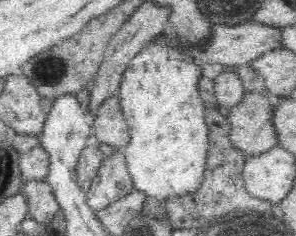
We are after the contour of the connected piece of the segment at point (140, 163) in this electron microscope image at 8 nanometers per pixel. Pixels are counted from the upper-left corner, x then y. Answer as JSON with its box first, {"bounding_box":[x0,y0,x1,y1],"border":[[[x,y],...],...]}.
{"bounding_box":[116,34,209,206],"border":[[[162,34],[131,59],[116,96],[130,127],[130,140],[121,153],[124,168],[132,178],[134,190],[164,206],[169,199],[200,191],[206,171],[209,128],[198,92],[201,67],[188,61],[177,47],[166,47],[161,38]]]}

